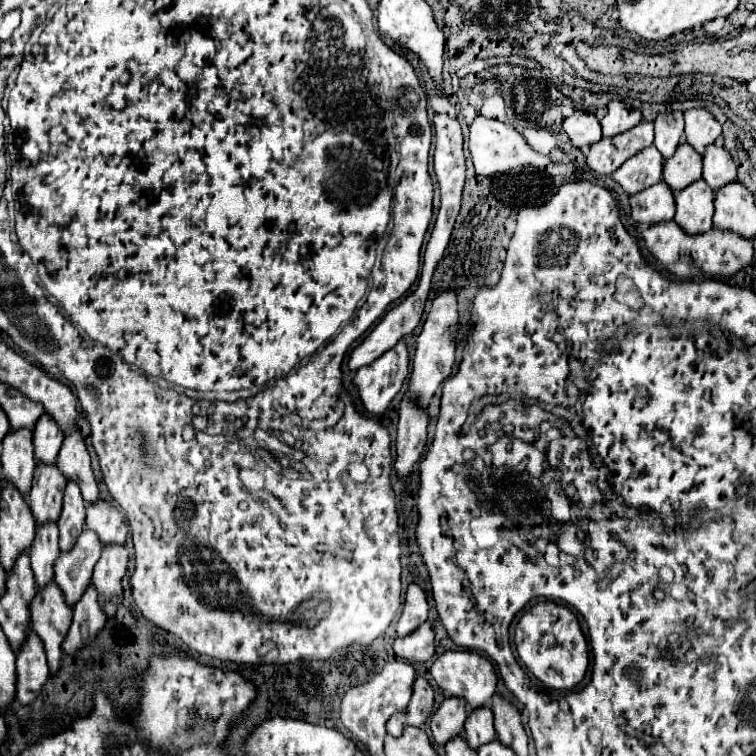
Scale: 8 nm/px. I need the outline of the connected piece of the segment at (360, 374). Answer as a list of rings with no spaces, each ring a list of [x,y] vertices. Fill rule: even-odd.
[[[399,342],[375,364],[359,368],[353,384],[359,390],[359,400],[371,416],[379,416],[387,410],[395,394],[401,390],[409,376],[409,354],[405,342]]]

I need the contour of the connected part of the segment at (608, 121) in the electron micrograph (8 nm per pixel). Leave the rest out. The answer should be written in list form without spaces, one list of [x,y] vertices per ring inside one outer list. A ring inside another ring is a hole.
[[[609,102],[607,106],[607,114],[601,120],[601,128],[603,128],[603,138],[613,138],[621,132],[631,130],[633,126],[637,126],[641,122],[641,112],[633,110],[629,106],[625,106],[623,102]]]

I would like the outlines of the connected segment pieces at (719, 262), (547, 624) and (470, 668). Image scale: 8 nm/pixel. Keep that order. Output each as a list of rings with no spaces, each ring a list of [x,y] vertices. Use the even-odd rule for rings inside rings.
[[[665,222],[641,230],[639,240],[645,244],[649,254],[657,260],[657,264],[679,280],[735,276],[741,268],[749,266],[753,260],[753,242],[737,234],[721,232],[715,228],[699,236],[687,236],[675,222]]]
[[[537,602],[521,616],[515,628],[515,648],[521,662],[529,672],[533,672],[533,676],[545,686],[557,690],[569,690],[577,686],[583,680],[589,664],[587,640],[575,614],[567,606],[555,602]]]
[[[451,650],[451,652],[441,654],[431,666],[431,676],[447,696],[463,698],[473,710],[489,704],[495,694],[497,674],[495,674],[491,662],[475,652],[469,652],[469,650],[457,650],[457,652]]]

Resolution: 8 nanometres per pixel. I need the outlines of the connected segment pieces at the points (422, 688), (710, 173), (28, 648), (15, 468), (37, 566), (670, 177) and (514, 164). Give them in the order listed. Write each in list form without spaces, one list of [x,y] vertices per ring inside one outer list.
[[[417,678],[413,686],[413,696],[405,712],[395,714],[387,722],[387,732],[391,736],[399,736],[405,726],[423,726],[425,720],[433,712],[433,688],[425,678]]]
[[[715,144],[707,146],[703,154],[703,180],[711,186],[713,192],[723,188],[725,184],[735,182],[735,172],[737,168],[731,160],[731,154],[725,148],[719,148]]]
[[[29,634],[23,648],[17,652],[17,700],[31,704],[49,680],[47,656],[37,634]]]
[[[15,430],[1,442],[1,466],[5,482],[13,484],[21,496],[31,490],[35,458],[33,458],[33,434],[29,430]]]
[[[57,524],[37,526],[37,536],[33,540],[29,556],[39,588],[47,586],[47,582],[55,578],[55,558],[59,558],[59,554],[61,550],[57,544]]]
[[[681,144],[677,152],[665,162],[663,180],[677,194],[685,190],[689,184],[697,182],[699,178],[701,178],[701,156],[689,144]]]
[[[477,116],[473,120],[473,124],[469,126],[469,152],[471,152],[471,160],[473,166],[477,170],[477,174],[481,176],[491,176],[491,174],[499,174],[499,172],[511,172],[511,170],[521,170],[525,166],[533,166],[533,168],[545,168],[551,160],[549,156],[537,154],[519,132],[507,128],[503,122],[499,120],[489,120],[483,116]]]

